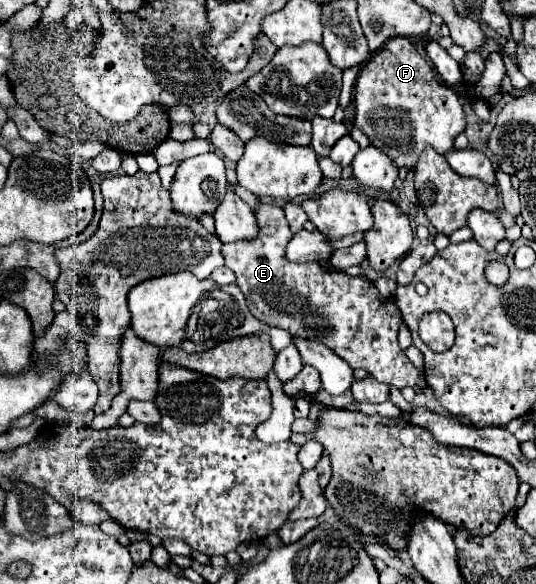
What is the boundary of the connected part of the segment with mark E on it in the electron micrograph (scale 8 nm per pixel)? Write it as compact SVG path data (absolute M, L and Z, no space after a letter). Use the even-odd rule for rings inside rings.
M260 202L258 208L254 208L254 216L258 220L260 234L250 240L236 240L222 248L222 256L226 260L226 266L236 274L236 284L242 290L250 314L264 322L266 326L276 326L292 334L292 338L300 340L314 340L322 342L330 350L334 350L336 356L340 356L344 362L350 364L350 368L366 370L372 378L378 382L386 382L394 388L412 386L418 390L418 380L422 378L422 370L414 368L410 360L406 358L404 350L398 344L398 328L400 328L400 312L396 310L396 304L392 298L384 298L374 282L366 278L352 278L342 272L326 272L320 264L296 264L286 258L286 246L292 240L292 230L288 226L288 220L284 218L284 210L276 204L264 204Z

